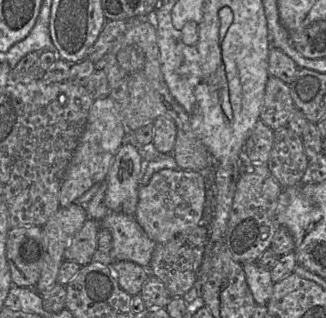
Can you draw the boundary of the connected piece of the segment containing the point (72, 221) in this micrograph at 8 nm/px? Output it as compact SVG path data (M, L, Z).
M72 203L66 207L59 207L42 226L46 243L45 262L34 287L40 295L57 283L58 272L64 261L64 251L88 219L84 206Z

